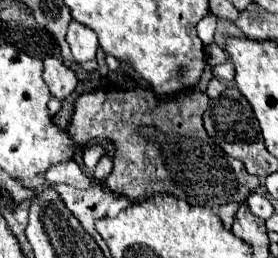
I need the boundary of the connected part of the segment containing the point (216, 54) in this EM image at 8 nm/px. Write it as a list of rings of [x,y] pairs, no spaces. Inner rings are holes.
[[[210,44],[208,48],[204,48],[206,50],[206,62],[210,64],[210,66],[216,66],[216,64],[222,64],[222,62],[226,62],[228,58],[226,58],[226,52],[218,46],[218,44]]]

